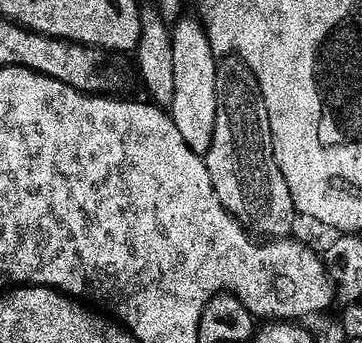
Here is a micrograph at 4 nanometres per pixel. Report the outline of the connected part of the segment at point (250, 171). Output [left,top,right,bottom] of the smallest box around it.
[203,58,295,238]

